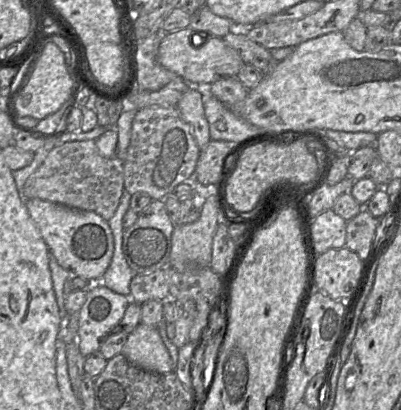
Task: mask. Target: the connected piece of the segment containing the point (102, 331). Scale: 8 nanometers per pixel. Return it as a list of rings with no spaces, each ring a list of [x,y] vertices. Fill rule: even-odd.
[[[100,283],[90,285],[86,301],[78,312],[78,347],[84,357],[99,350],[103,339],[114,331],[123,318],[130,301],[130,297],[118,294]]]

